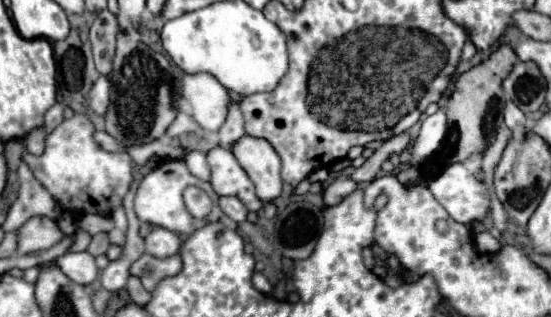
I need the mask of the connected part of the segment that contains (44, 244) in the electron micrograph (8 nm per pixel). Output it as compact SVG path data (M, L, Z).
M33 216L17 230L17 236L19 254L33 254L37 250L49 250L51 246L55 246L63 238L63 232L59 230L55 220L47 216Z

